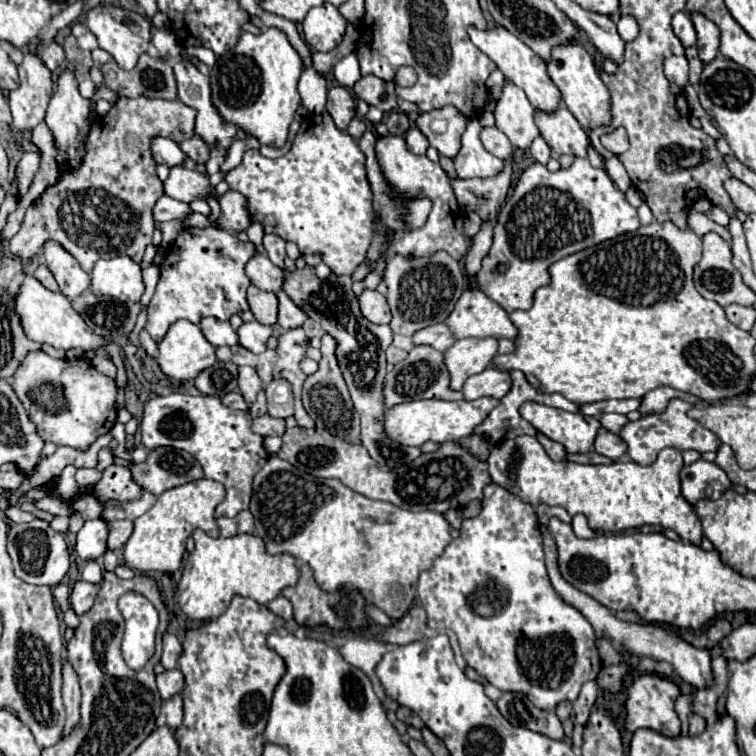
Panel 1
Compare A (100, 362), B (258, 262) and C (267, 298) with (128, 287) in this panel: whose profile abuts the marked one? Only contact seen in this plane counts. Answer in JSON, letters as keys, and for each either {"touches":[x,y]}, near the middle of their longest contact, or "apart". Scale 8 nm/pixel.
{"A":"apart","B":"apart","C":"apart"}

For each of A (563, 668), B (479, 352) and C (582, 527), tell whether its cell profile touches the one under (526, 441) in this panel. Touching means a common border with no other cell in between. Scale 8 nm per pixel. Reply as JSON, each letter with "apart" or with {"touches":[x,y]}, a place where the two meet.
{"A":{"touches":[512,493]},"B":"apart","C":{"touches":[586,519]}}

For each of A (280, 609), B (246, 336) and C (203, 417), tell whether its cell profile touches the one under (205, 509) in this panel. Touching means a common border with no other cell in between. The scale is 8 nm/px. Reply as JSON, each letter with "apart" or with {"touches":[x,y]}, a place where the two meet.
{"A":"apart","B":"apart","C":{"touches":[224,491]}}

